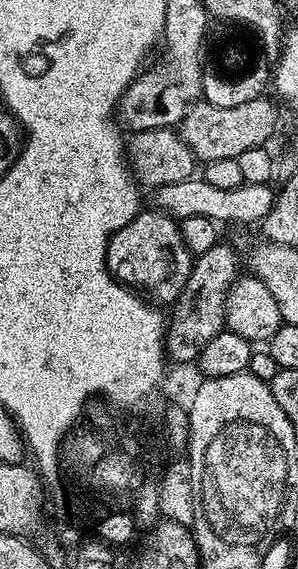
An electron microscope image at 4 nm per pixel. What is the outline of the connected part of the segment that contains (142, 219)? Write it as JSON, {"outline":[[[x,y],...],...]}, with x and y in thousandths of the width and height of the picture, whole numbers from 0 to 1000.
{"outline":[[[507,369],[477,371],[423,397],[383,408],[362,427],[362,473],[393,497],[487,504],[500,518],[493,524],[513,534],[577,536],[641,483],[651,450],[617,429],[607,397],[554,373]]]}

